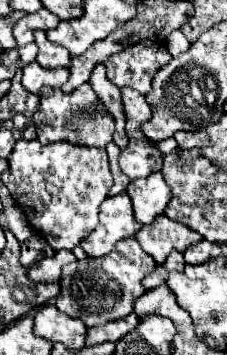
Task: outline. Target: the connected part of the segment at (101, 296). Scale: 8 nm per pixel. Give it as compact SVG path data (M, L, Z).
M134 237L122 239L114 245L114 249L108 255L86 257L62 269L60 295L56 297L56 307L62 313L80 319L86 327L122 319L132 313L134 301L146 291L140 281L154 269L156 269L154 259L142 251L142 247Z

